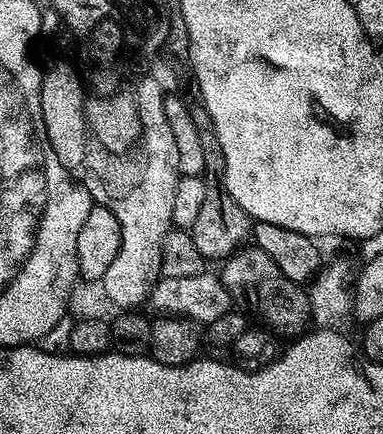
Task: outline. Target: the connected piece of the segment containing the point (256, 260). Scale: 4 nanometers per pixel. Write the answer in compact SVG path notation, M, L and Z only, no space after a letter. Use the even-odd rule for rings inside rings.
M241 246L224 258L220 265L222 268L219 269L223 286L234 298L240 297L240 292L245 291L246 302L251 307L257 308L258 314L266 320L262 321L274 333L304 333L311 324L308 291L300 283L287 278L286 274L279 270L279 266L264 253L263 249L256 246L247 247Z

